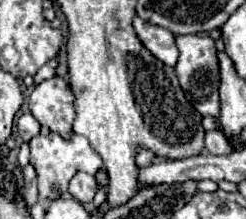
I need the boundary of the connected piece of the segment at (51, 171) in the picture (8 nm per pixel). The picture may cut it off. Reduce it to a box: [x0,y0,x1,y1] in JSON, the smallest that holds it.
[29,133,103,199]

